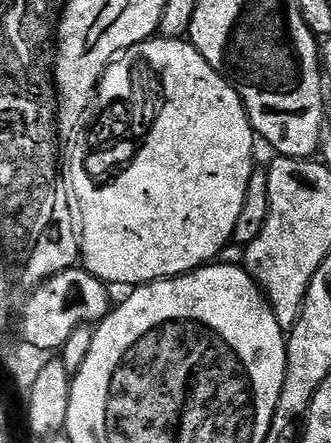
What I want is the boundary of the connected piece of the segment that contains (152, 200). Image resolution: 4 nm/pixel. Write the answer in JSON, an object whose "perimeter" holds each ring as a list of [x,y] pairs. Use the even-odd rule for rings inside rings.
{"perimeter":[[[186,38],[182,39],[147,39],[143,44],[133,45],[125,57],[120,58],[114,64],[113,70],[100,82],[98,98],[90,104],[89,109],[109,109],[109,101],[121,101],[121,105],[131,105],[139,107],[139,123],[157,123],[155,135],[151,135],[151,143],[147,143],[147,151],[139,155],[139,163],[119,179],[119,183],[114,183],[112,187],[91,187],[90,181],[82,174],[76,178],[76,191],[74,187],[73,199],[77,204],[77,215],[81,220],[81,263],[89,273],[93,273],[108,285],[114,283],[131,283],[130,285],[142,285],[144,283],[154,283],[157,279],[173,279],[176,275],[185,275],[188,271],[198,271],[200,267],[218,260],[221,249],[232,242],[237,225],[237,217],[241,217],[241,209],[245,205],[245,193],[251,180],[251,173],[256,166],[255,163],[255,143],[257,136],[251,128],[251,119],[247,116],[247,107],[243,104],[238,90],[220,75],[205,57]],[[158,41],[158,47],[163,51],[156,59],[151,56],[151,50]]]}

